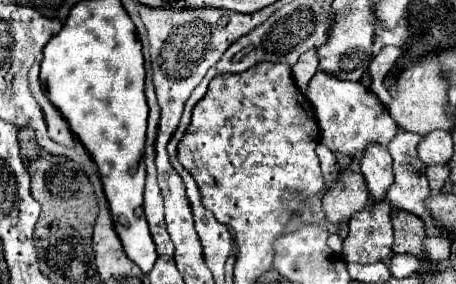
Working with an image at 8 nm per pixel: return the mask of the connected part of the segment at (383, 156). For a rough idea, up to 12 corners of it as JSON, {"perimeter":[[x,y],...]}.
{"perimeter":[[376,142],[360,168],[372,198],[382,200],[394,182],[392,156]]}

